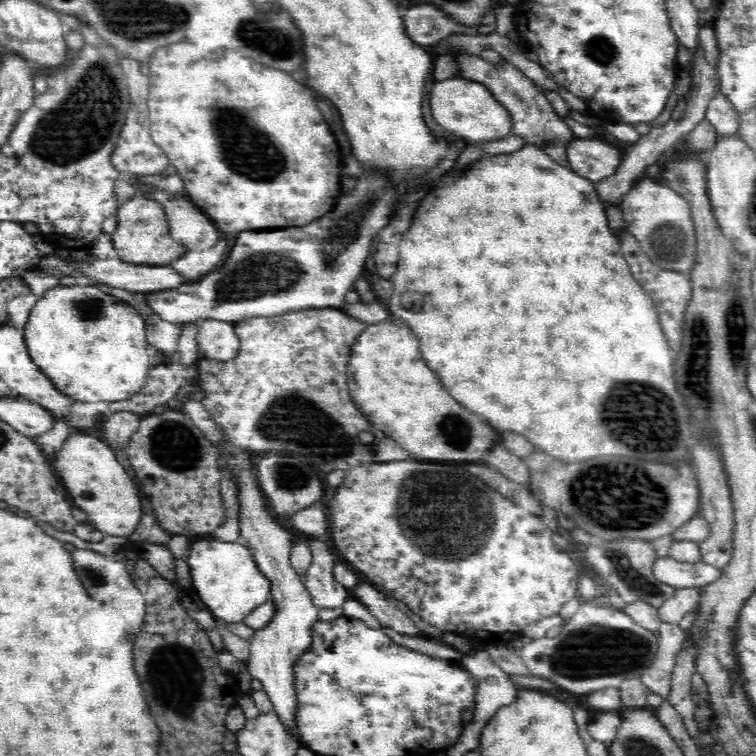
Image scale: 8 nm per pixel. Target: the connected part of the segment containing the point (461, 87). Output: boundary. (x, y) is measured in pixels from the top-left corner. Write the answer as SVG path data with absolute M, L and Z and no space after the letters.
M456 76L434 81L430 92L430 110L432 118L446 128L451 136L468 139L475 144L505 138L507 129L510 128L510 119L507 118L506 111L492 99L490 91L486 90L484 85Z

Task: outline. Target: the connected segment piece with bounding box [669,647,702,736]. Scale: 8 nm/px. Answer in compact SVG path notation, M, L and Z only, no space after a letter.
M677 649L674 654L673 681L669 701L682 717L686 731L690 736L698 736L702 730L698 729L693 719L694 700L692 700L692 678L696 672L696 657L694 650Z

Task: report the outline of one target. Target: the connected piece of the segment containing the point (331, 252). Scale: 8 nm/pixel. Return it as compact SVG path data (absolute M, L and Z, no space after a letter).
M362 163L358 172L356 184L354 188L348 190L348 194L342 194L342 198L338 200L336 208L331 210L326 216L322 216L322 220L318 220L318 224L308 224L304 228L290 228L290 230L282 230L282 232L242 232L236 242L232 242L232 248L229 252L229 257L225 260L224 264L218 268L218 270L213 273L207 274L201 279L190 285L180 286L180 288L168 289L168 290L148 290L147 292L142 292L144 294L144 299L152 311L159 314L162 318L166 320L171 320L172 322L186 322L190 321L207 321L207 320L217 320L223 323L244 323L248 322L250 319L267 319L276 315L284 315L292 311L304 311L308 308L336 308L340 306L343 302L344 296L348 294L351 290L355 288L354 282L358 280L361 274L364 274L366 264L366 258L370 256L370 248L376 245L378 234L383 229L390 224L393 219L395 212L397 210L396 204L398 200L402 200L402 192L398 190L398 185L400 182L404 183L406 192L408 189L408 184L402 179L402 177L396 177L396 173L393 172L393 168L382 167L382 165Z

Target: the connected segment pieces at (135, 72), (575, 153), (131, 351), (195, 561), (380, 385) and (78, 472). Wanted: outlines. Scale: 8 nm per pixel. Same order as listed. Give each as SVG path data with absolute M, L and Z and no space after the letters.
M122 59L119 61L122 75L126 80L126 88L128 88L128 97L130 97L130 104L126 110L124 124L120 132L118 144L115 146L112 155L112 165L119 171L133 172L134 174L148 176L160 176L170 164L170 160L162 152L162 149L153 141L151 133L149 132L149 112L148 112L148 98L149 98L149 75L144 75L140 71L142 64L136 63L132 60Z
M600 137L577 138L567 146L567 151L569 168L592 183L600 183L614 176L618 167L625 162L622 152L608 142L602 142Z
M61 285L46 290L31 308L25 341L32 361L66 395L82 402L113 403L135 396L146 384L149 367L146 323L132 305L106 293L99 285Z
M194 540L190 543L186 561L190 569L192 589L220 621L240 622L246 614L270 598L270 583L258 571L250 551L241 541Z
M382 321L373 325L365 325L364 332L356 338L350 356L347 357L346 376L348 376L348 390L352 402L368 418L376 430L384 432L388 438L394 438L396 444L412 454L414 460L436 460L447 464L466 466L484 464L486 456L500 443L501 434L484 424L474 412L458 404L448 390L440 384L440 378L424 364L420 354L420 340L400 323L390 324Z
M72 434L64 440L58 451L46 450L46 463L58 478L63 488L66 488L68 496L74 502L74 508L86 513L89 524L106 536L125 536L131 534L138 526L142 512L142 496L139 495L139 487L131 479L122 464L116 459L113 449L103 440L86 436L84 434Z

